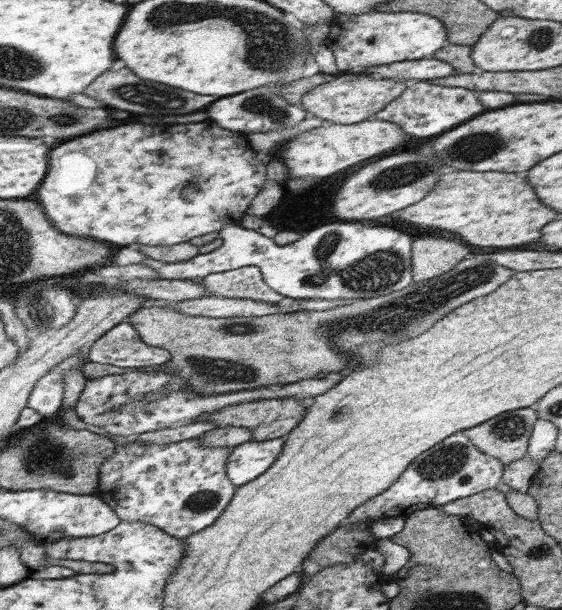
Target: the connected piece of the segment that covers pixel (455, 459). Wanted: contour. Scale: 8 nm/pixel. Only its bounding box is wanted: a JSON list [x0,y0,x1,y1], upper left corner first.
[346,431,505,523]

